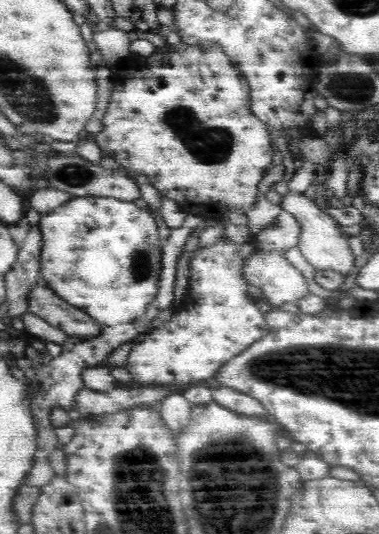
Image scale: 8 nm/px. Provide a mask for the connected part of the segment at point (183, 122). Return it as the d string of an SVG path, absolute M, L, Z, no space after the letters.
M178 40L176 44L166 44L166 45L176 45L176 48L172 50L172 60L170 62L162 62L160 66L148 66L148 68L143 67L141 68L137 73L129 72L123 73L119 76L119 78L115 81L114 84L114 90L112 90L112 96L110 96L110 104L108 104L108 108L106 112L104 112L104 116L102 116L102 130L94 136L96 139L95 141L100 145L100 148L102 149L102 152L104 155L112 156L118 163L120 168L130 171L132 173L135 173L136 171L143 172L147 177L149 177L149 182L154 186L154 188L157 188L157 190L161 190L161 192L165 192L166 196L170 198L170 200L174 200L175 202L178 202L180 204L180 208L182 208L182 212L187 212L188 215L198 215L199 217L202 217L204 219L213 218L213 220L223 220L224 215L228 214L228 212L236 212L236 214L248 214L250 211L254 210L258 204L260 204L260 184L259 182L262 182L264 180L264 177L266 176L266 168L274 162L274 153L277 147L278 139L273 135L272 130L270 127L265 123L262 122L261 118L258 118L252 111L251 111L251 105L252 105L252 86L250 86L250 83L248 83L248 79L246 79L246 76L242 71L240 71L240 68L236 66L236 64L232 63L230 61L230 56L226 54L226 51L224 50L224 47L215 40L206 40L206 41L197 41L197 42L184 42L183 40Z

